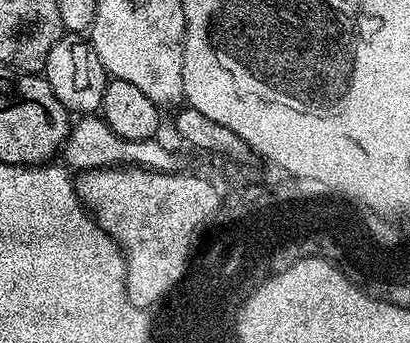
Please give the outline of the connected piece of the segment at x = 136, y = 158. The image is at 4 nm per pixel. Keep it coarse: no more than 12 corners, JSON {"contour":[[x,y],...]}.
{"contour":[[97,114],[70,127],[64,163],[92,168],[178,167],[158,139],[119,138]]}

